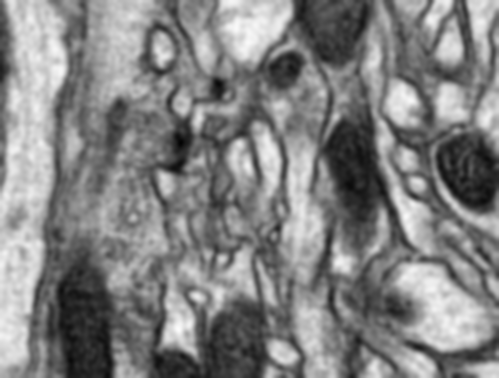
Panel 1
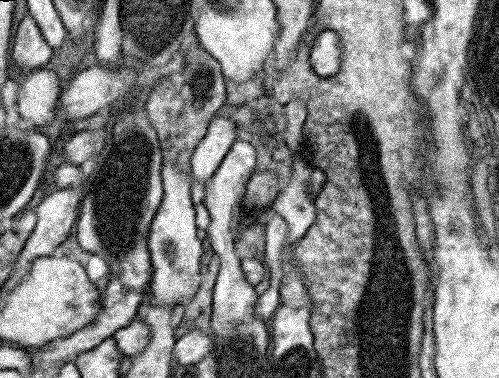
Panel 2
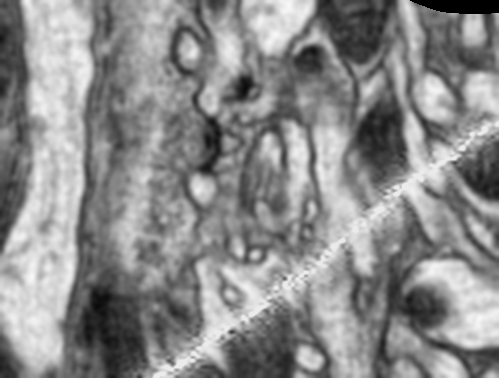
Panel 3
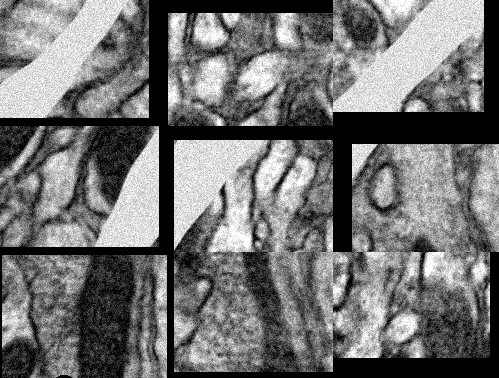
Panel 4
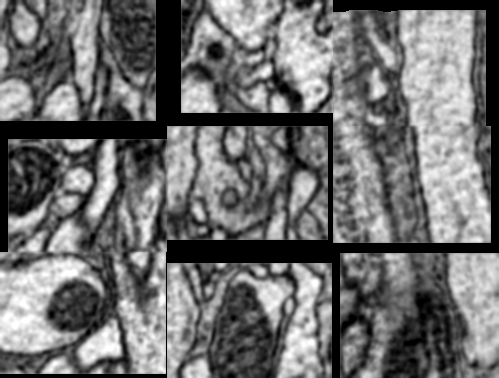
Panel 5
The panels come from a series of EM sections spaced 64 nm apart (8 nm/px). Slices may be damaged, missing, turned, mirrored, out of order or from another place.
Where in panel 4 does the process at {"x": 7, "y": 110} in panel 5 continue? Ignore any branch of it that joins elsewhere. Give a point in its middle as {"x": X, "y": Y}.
{"x": 212, "y": 76}

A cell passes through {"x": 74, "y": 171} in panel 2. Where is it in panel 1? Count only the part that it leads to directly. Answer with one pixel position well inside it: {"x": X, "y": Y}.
{"x": 418, "y": 184}

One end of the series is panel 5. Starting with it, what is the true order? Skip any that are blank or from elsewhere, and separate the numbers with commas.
5, 3, 1, 4, 2

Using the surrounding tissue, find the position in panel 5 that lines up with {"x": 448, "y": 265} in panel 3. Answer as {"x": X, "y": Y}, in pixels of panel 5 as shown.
{"x": 56, "y": 267}

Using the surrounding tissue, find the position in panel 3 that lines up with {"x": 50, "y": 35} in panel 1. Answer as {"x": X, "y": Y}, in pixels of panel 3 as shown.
{"x": 73, "y": 40}

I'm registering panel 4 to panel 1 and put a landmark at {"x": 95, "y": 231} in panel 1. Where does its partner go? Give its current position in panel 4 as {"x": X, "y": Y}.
{"x": 268, "y": 344}

